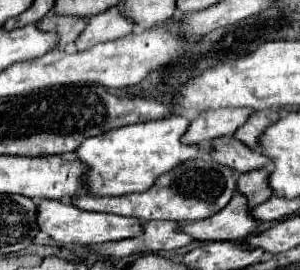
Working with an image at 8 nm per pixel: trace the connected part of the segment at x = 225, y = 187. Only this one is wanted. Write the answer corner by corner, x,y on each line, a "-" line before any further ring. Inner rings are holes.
192,159
160,175
154,181
154,185
144,193
132,193
132,195
122,195
122,197
76,195
72,197
72,205
84,211
104,211
104,213
114,213
114,215
138,217
142,221
164,219
164,221
188,223
188,221
206,219
208,215
214,215
222,207
228,205
232,193
236,191
236,179
232,175
234,171
220,163
214,163
210,159

